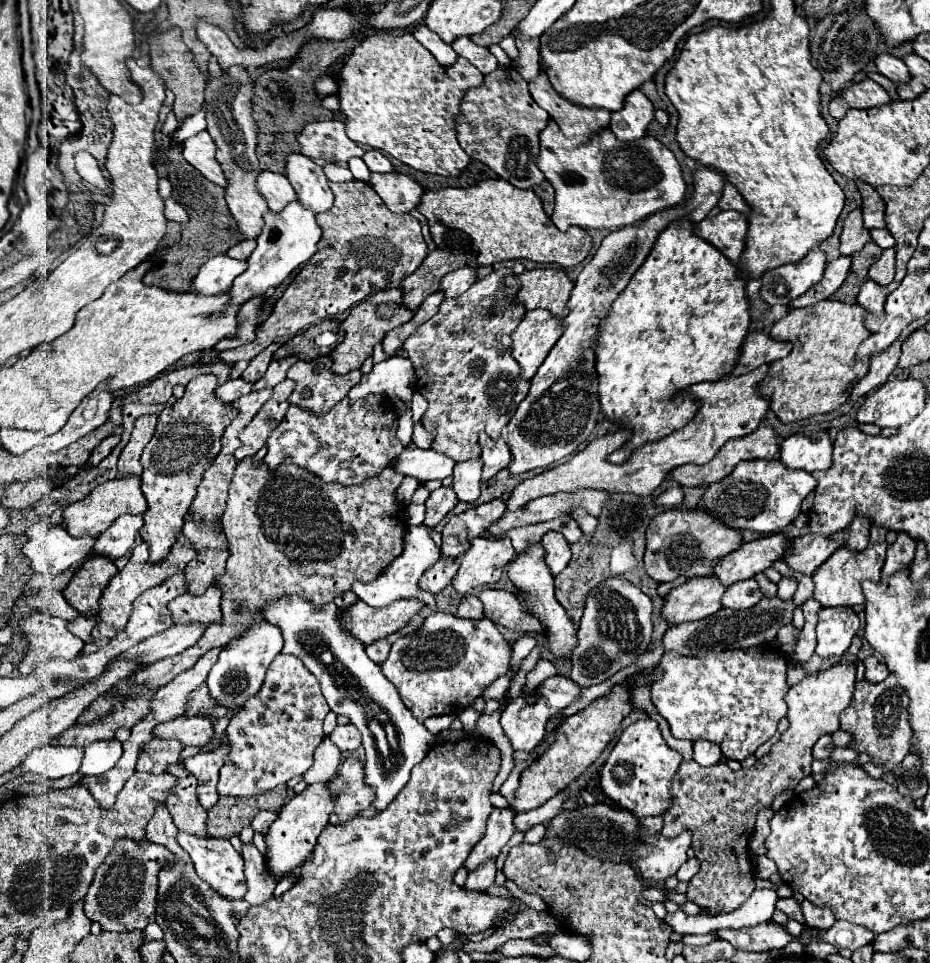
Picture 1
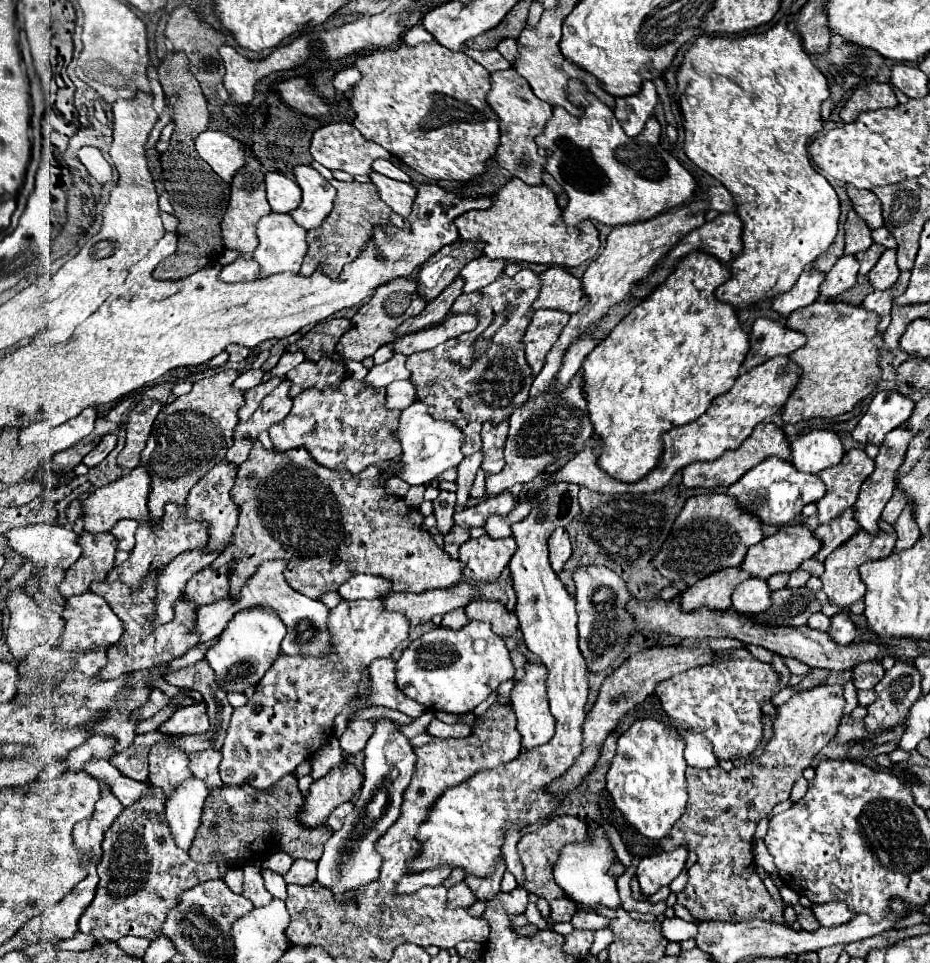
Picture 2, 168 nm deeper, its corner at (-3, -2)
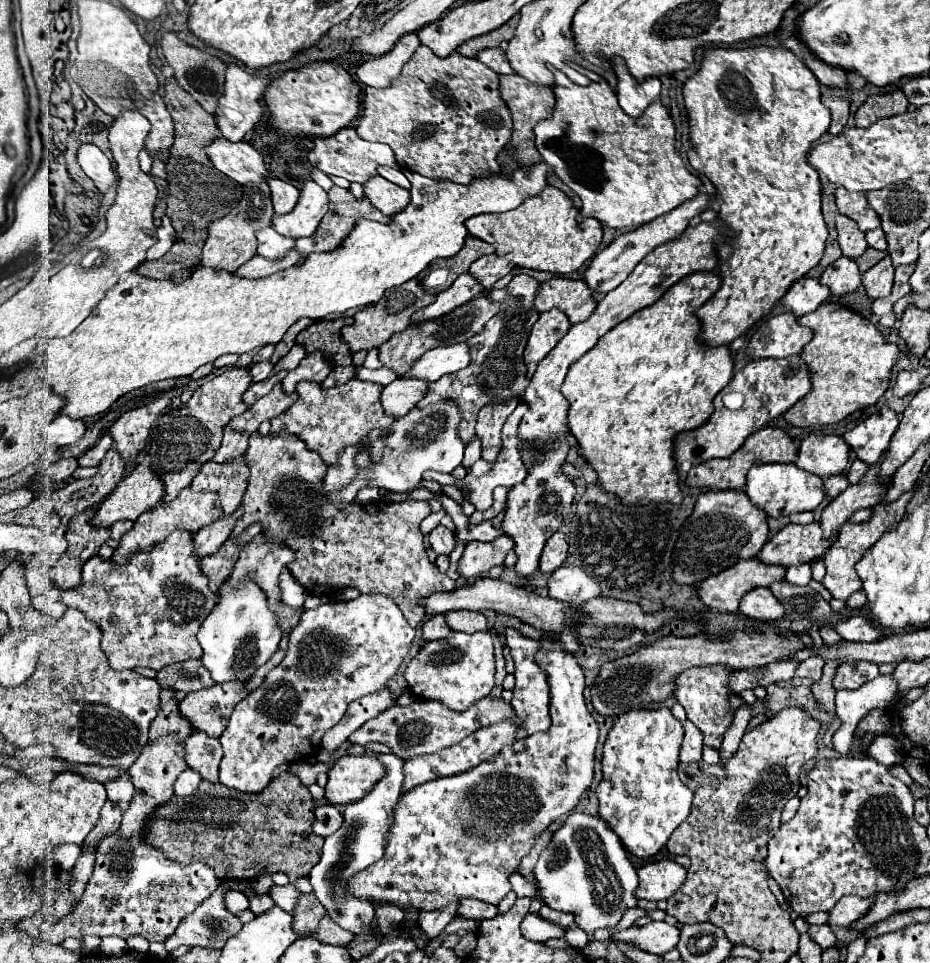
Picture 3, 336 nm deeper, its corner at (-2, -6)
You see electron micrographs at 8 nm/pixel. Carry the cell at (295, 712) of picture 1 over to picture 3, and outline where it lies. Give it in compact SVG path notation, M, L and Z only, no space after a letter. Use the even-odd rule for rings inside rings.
M359 595L353 601L307 609L289 635L289 649L283 663L233 709L229 725L219 737L225 753L219 765L219 781L229 789L259 793L269 785L275 767L315 755L321 747L323 733L341 721L351 701L387 687L409 653L413 637L415 629L409 627L399 607L385 595Z

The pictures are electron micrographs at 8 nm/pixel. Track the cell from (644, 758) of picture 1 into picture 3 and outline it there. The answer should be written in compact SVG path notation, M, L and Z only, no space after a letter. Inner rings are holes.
M659 707L659 709L635 709L623 715L617 715L613 719L613 727L607 735L607 741L603 745L603 779L597 785L595 793L599 799L599 815L609 823L609 827L621 837L623 845L629 849L629 853L645 859L659 853L661 847L665 847L667 839L675 831L675 827L687 819L691 811L693 793L687 785L681 783L677 775L677 763L679 763L679 747L681 747L681 721L673 717L671 709Z

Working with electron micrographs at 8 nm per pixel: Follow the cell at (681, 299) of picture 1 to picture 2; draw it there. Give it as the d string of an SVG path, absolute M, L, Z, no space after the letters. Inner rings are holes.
M704 251L688 253L674 265L666 281L640 299L584 359L582 377L586 383L590 421L604 441L600 467L610 477L626 483L642 479L656 467L662 455L662 433L696 421L706 413L714 397L726 393L734 385L750 341L740 327L736 309L714 295L730 275L730 269L714 259L714 255Z

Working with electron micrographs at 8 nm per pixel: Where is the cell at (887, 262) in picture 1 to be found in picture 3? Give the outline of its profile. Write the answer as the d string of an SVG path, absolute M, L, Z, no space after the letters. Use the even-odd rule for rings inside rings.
M887 255L877 265L873 265L869 271L863 273L863 287L871 299L887 297L893 287L893 273L895 267L891 263L891 257Z

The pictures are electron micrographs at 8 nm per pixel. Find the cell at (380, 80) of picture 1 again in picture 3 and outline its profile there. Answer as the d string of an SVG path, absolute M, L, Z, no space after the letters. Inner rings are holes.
M421 45L403 65L401 77L387 89L365 87L363 117L357 133L361 139L387 143L401 169L421 173L431 179L449 179L467 185L473 177L497 173L497 153L509 143L513 133L511 111L499 95L499 75L477 59L451 53L439 59L429 47Z

